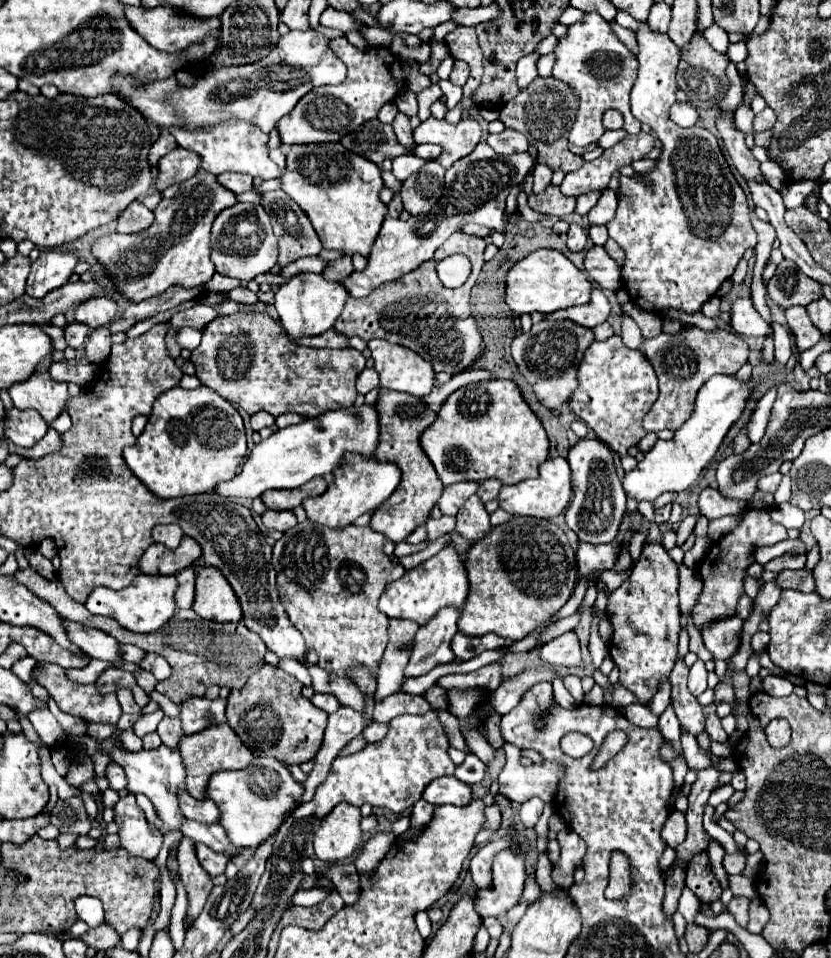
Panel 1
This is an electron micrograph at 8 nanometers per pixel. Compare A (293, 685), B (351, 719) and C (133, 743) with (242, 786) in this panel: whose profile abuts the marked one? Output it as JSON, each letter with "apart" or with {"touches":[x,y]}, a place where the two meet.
{"A":{"touches":[272,756]},"B":{"touches":[301,794]},"C":"apart"}

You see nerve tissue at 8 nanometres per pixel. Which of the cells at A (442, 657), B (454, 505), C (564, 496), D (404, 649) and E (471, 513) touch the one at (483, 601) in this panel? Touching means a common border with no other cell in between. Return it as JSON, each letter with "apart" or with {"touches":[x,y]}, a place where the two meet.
{"A":{"touches":[457,621]},"B":"apart","C":{"touches":[532,516]},"D":"apart","E":{"touches":[483,536]}}

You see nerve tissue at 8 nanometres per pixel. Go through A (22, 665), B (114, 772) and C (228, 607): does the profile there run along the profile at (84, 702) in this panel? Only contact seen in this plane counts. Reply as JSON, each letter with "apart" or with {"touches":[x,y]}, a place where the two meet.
{"A":{"touches":[33,678]},"B":"apart","C":"apart"}

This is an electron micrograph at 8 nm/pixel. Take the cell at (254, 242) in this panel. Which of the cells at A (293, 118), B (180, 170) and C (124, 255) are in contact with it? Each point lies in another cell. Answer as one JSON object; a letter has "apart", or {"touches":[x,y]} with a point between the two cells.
{"A":"apart","B":"apart","C":{"touches":[210,235]}}

